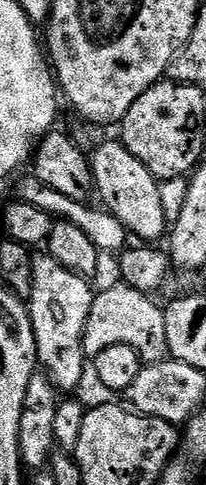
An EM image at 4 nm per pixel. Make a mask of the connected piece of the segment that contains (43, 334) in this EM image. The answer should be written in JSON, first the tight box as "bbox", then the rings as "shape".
{"bbox":[29,256,93,391],"shape":[[[42,256],[34,258],[33,291],[29,298],[31,326],[35,329],[39,361],[52,383],[64,391],[83,381],[83,323],[89,319],[93,288],[90,280],[76,273],[68,273],[65,267],[57,263],[57,259]]]}

